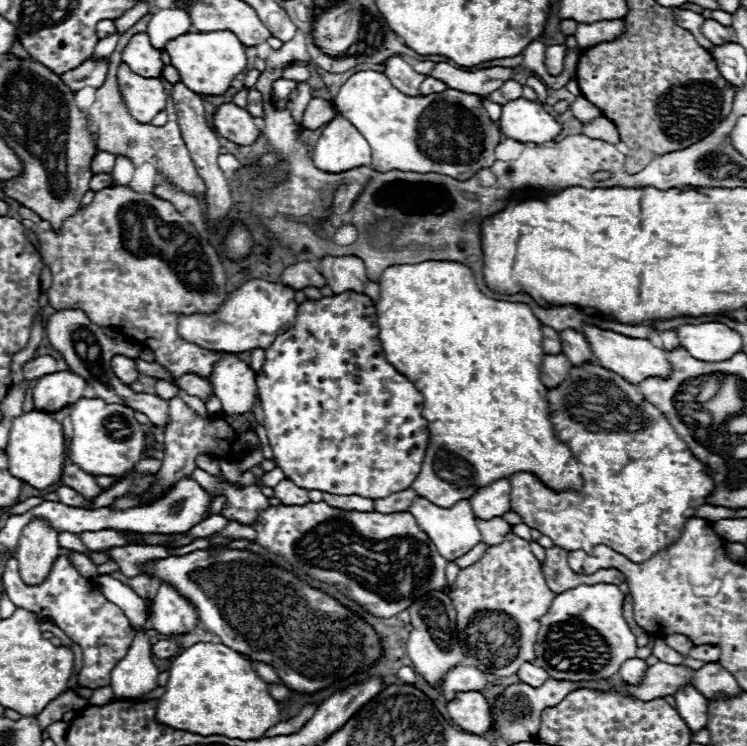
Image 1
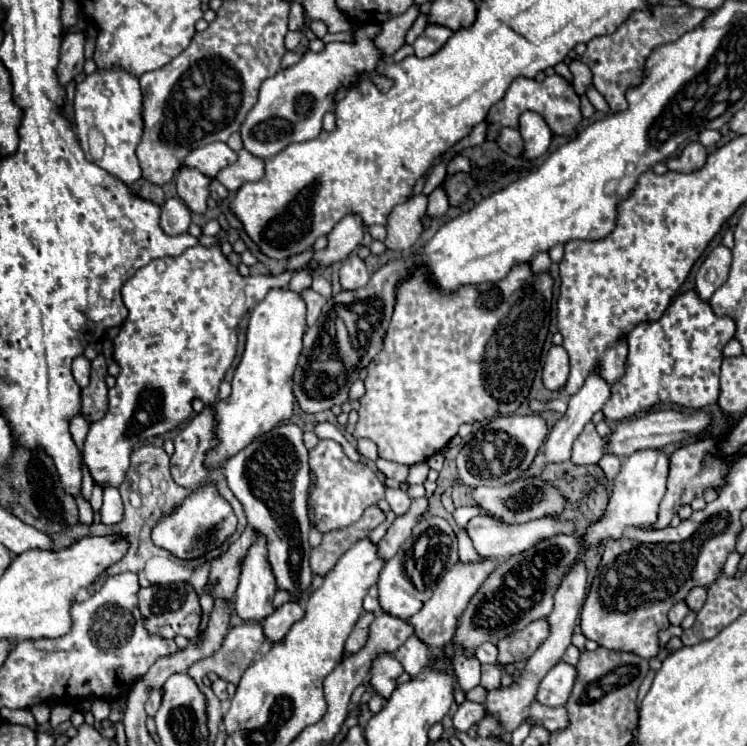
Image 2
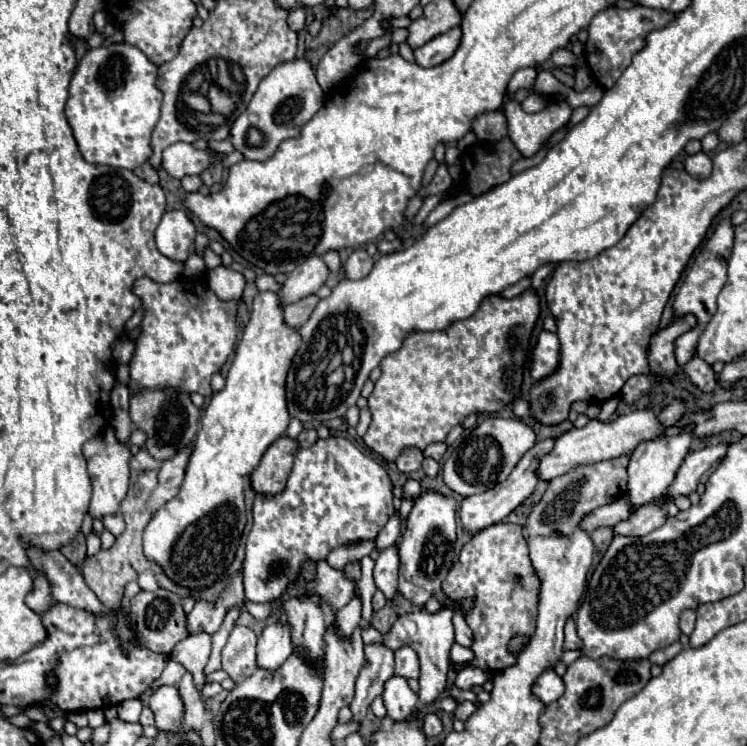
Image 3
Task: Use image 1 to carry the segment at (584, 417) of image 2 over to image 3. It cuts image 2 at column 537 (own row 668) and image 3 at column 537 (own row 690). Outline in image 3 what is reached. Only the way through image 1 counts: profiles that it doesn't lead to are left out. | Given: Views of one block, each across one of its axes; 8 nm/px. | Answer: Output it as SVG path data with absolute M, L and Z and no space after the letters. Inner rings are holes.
M542 440L542 442L536 442L534 448L530 448L522 460L516 464L516 468L512 470L512 474L496 484L494 488L490 488L488 492L482 492L482 494L476 494L476 496L468 496L462 500L460 504L460 522L462 522L462 528L468 532L468 534L476 534L492 524L498 524L500 520L504 520L516 506L520 506L530 494L532 490L536 488L536 482L538 482L538 476L536 476L536 464L538 464L538 458L540 456L546 456L550 450L552 450L552 444L554 440Z

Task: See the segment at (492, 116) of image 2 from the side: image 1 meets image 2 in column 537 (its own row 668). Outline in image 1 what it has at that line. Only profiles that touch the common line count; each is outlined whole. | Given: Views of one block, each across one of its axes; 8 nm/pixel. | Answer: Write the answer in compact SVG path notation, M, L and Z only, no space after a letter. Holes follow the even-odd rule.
M60 554L50 574L46 576L46 580L38 586L28 586L22 582L18 574L16 558L10 558L6 562L2 582L4 582L4 592L8 594L8 598L12 600L16 608L26 608L34 612L40 620L44 618L52 620L58 628L66 632L66 636L70 636L74 642L80 644L84 654L84 664L82 664L82 670L78 672L80 688L94 690L94 688L110 684L110 672L126 656L136 632L130 626L130 620L124 616L124 612L116 604L104 598L104 594L100 592L94 580L80 576L70 566L66 554Z

